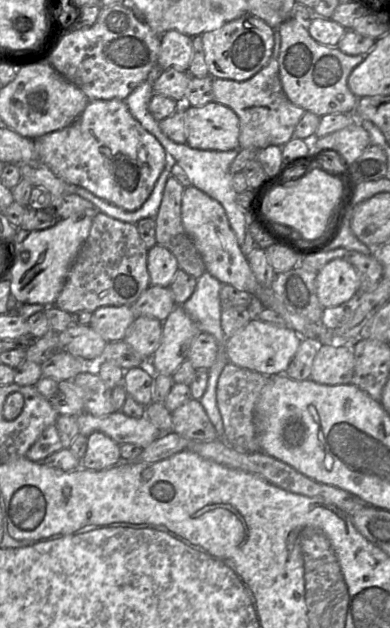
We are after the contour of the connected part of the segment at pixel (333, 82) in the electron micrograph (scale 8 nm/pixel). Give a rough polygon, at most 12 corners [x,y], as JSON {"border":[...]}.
{"border":[[277,28],[287,98],[319,117],[353,113],[348,77],[368,53],[315,41]]}

